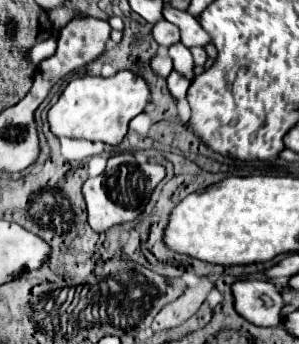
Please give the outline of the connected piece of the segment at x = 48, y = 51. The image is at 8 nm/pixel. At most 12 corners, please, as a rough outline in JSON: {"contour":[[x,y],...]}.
{"contour":[[56,39],[40,41],[26,51],[36,67],[56,53]]}

